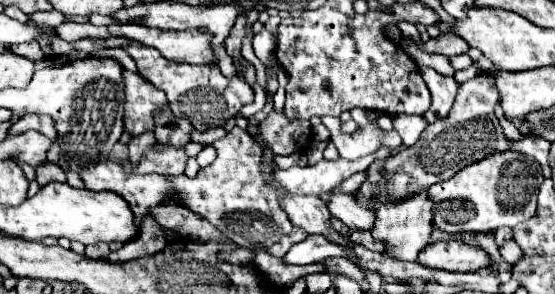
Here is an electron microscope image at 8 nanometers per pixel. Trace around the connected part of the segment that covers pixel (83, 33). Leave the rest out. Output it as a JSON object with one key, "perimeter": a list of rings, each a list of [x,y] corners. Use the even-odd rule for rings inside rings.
{"perimeter":[[[66,21],[60,27],[56,27],[56,35],[70,43],[70,41],[76,41],[76,39],[82,39],[82,37],[102,37],[106,33],[102,33],[102,29],[94,27],[92,23],[72,23],[72,21]]]}

